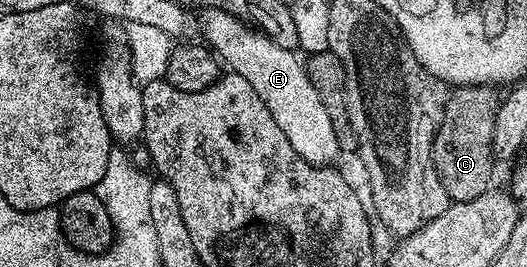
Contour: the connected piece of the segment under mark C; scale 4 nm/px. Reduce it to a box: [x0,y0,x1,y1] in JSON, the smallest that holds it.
[431,86,501,203]

